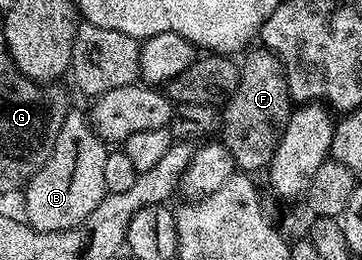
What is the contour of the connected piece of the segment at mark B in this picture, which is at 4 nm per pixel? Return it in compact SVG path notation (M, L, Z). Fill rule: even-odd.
M76 108L69 109L46 164L42 164L42 168L22 191L23 217L28 225L35 230L69 230L82 224L82 220L86 220L86 216L90 216L90 212L94 212L94 208L98 208L104 199L108 152L109 147L96 133L89 115Z

